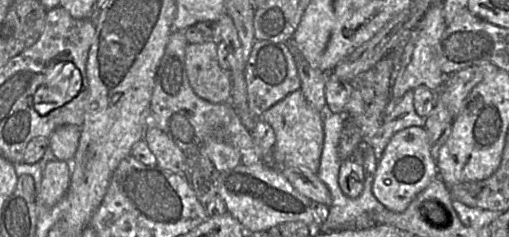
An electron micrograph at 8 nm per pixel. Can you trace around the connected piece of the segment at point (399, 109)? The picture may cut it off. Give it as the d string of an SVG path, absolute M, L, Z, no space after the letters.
M409 90L400 100L391 103L378 133L371 142L377 160L382 157L387 144L395 133L411 126L424 127L426 118L416 113L413 101L414 90Z

